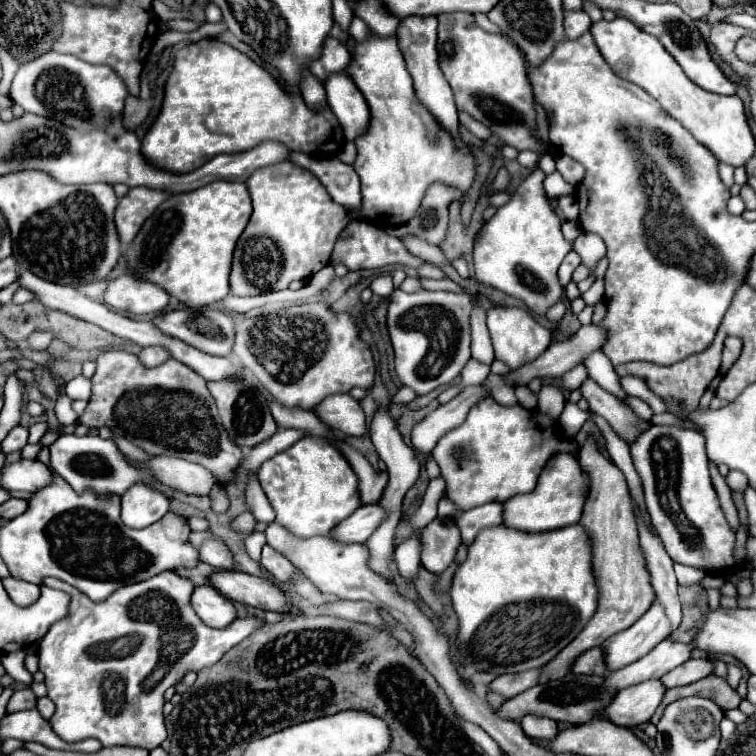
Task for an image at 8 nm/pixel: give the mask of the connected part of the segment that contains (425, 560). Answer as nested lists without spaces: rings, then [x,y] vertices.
[[[434,518],[434,522],[422,530],[422,566],[434,574],[442,574],[454,562],[460,544],[462,538],[458,534],[458,526],[454,526],[454,518]]]

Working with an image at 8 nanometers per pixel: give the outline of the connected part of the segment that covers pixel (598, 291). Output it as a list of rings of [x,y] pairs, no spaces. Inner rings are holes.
[[[596,280],[594,284],[592,284],[592,288],[582,296],[584,300],[586,300],[586,304],[596,304],[600,298],[602,298],[602,282],[600,280]]]

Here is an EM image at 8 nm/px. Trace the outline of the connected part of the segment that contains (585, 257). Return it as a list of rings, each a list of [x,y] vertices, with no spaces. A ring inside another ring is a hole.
[[[582,232],[576,240],[574,240],[574,250],[580,254],[582,262],[594,270],[596,262],[606,254],[606,246],[602,242],[600,236],[590,234],[590,232]]]

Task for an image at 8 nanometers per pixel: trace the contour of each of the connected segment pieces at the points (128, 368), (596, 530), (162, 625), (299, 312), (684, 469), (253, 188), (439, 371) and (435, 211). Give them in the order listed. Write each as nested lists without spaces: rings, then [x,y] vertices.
[[[106,350],[98,356],[96,362],[98,362],[98,368],[96,368],[96,374],[92,376],[92,396],[88,400],[86,412],[78,418],[82,426],[88,426],[88,428],[108,426],[114,434],[126,438],[128,442],[142,448],[150,456],[184,458],[188,462],[196,462],[208,468],[222,484],[234,482],[236,470],[240,468],[242,452],[234,442],[230,442],[222,426],[216,402],[208,392],[206,380],[202,380],[202,376],[198,376],[192,368],[184,366],[174,358],[166,360],[156,368],[140,366],[138,358],[124,350]]]
[[[590,436],[580,448],[578,460],[590,476],[590,496],[586,500],[580,524],[586,526],[586,530],[592,536],[594,574],[600,590],[600,600],[598,600],[598,610],[592,616],[592,620],[586,624],[586,628],[566,646],[566,650],[562,650],[552,662],[544,666],[546,670],[542,672],[540,682],[550,682],[566,676],[570,672],[572,662],[584,650],[600,646],[606,638],[610,638],[618,630],[630,628],[654,602],[650,572],[646,568],[646,560],[638,544],[638,524],[634,516],[634,504],[622,470],[600,452],[594,436]]]
[[[174,570],[156,574],[144,582],[128,584],[110,594],[104,602],[92,602],[74,586],[46,578],[44,586],[70,594],[68,614],[50,626],[38,646],[40,670],[46,676],[48,696],[56,704],[56,712],[50,718],[54,732],[66,742],[80,742],[96,738],[104,748],[108,746],[138,746],[152,750],[166,740],[164,726],[164,692],[178,684],[186,672],[202,670],[216,664],[232,646],[240,644],[254,628],[262,624],[260,618],[234,620],[230,626],[216,630],[206,626],[190,606],[194,584],[188,578],[178,576]]]
[[[302,304],[302,306],[286,306],[278,308],[270,314],[262,314],[258,318],[234,318],[236,340],[234,354],[240,358],[242,366],[248,368],[258,382],[282,406],[302,406],[302,410],[316,410],[316,406],[330,394],[348,392],[354,386],[370,388],[374,382],[374,358],[358,336],[358,328],[348,314],[332,314],[324,304]]]
[[[650,426],[630,448],[634,468],[642,480],[646,508],[668,556],[686,566],[726,570],[734,566],[734,532],[720,508],[708,472],[704,436],[690,428]]]
[[[280,162],[256,170],[246,186],[254,212],[234,252],[230,274],[230,292],[234,296],[286,290],[292,280],[306,280],[330,264],[334,242],[350,220],[312,172],[292,162]]]
[[[394,290],[388,298],[388,314],[386,326],[390,334],[390,342],[394,348],[394,368],[402,382],[402,386],[412,388],[418,396],[432,392],[438,386],[450,384],[460,370],[470,360],[470,312],[474,300],[468,294],[454,292],[430,292],[420,290],[414,294],[406,294],[402,290]]]
[[[434,182],[428,186],[422,206],[418,208],[418,214],[410,222],[398,228],[388,228],[386,232],[400,240],[402,240],[402,234],[418,234],[418,238],[426,238],[426,242],[440,246],[446,238],[448,206],[454,200],[462,200],[462,198],[464,198],[462,190]]]

